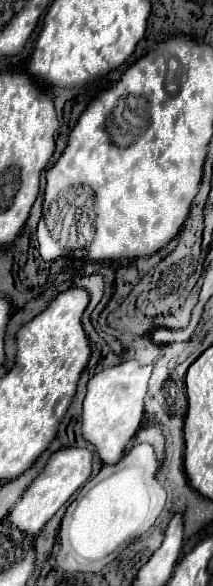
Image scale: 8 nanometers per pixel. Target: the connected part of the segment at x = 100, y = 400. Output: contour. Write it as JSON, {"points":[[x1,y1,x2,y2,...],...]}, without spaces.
{"points":[[136,360,122,362,118,366,102,368,90,382,84,398,82,412,82,436,96,446,104,464,116,464,122,458,126,444,134,438,144,418,146,384,152,374,152,366,142,366]]}

